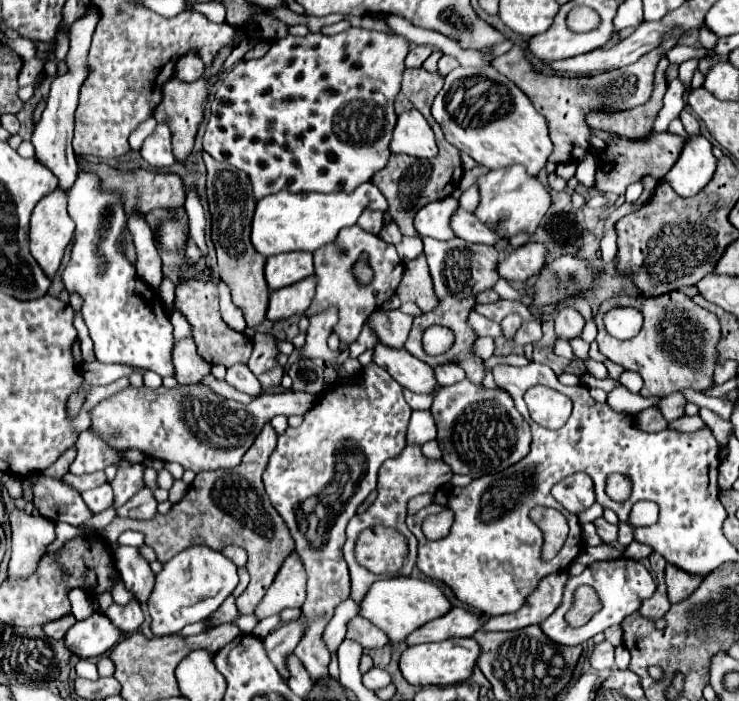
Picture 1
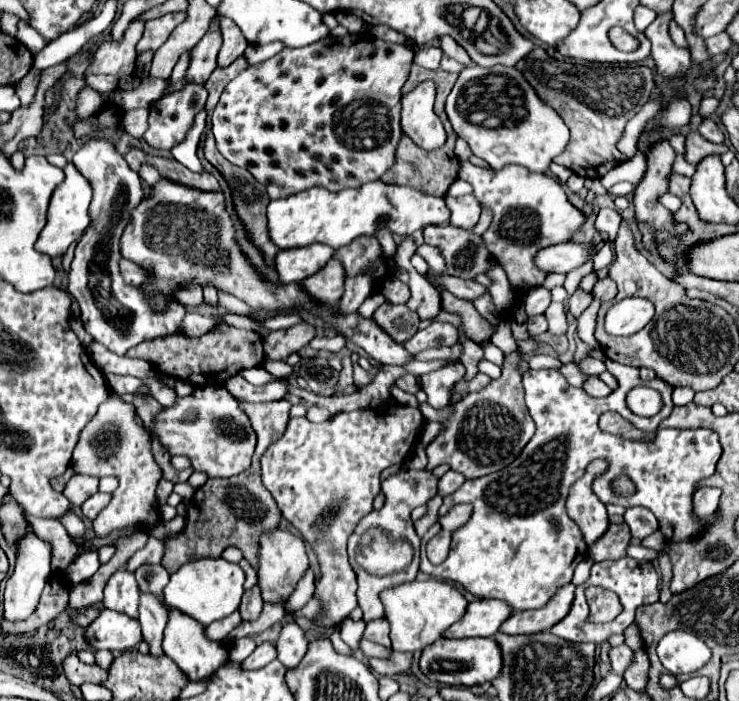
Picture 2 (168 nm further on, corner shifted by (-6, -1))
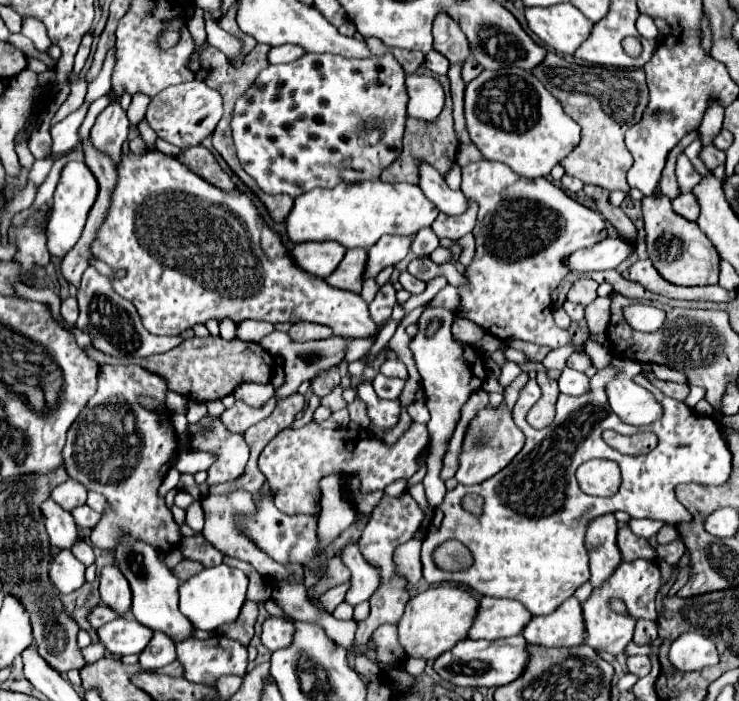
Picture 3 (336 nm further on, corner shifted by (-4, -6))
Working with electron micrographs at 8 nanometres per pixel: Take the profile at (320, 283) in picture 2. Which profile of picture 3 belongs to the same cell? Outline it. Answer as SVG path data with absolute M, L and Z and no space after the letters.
M361 247L347 251L339 267L325 281L333 287L361 293L361 281L363 281L361 275L365 271L365 257L367 257L367 251L361 251Z

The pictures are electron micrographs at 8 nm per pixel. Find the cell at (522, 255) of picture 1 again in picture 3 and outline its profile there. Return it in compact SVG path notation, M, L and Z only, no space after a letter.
M607 237L601 243L575 251L567 263L571 271L577 273L589 273L589 271L607 271L617 269L625 259L629 259L635 253L635 245L629 243L623 237Z

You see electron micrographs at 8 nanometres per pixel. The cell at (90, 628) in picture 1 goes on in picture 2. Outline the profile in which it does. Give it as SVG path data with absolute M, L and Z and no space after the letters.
M101 610L99 618L95 618L95 622L85 628L85 642L93 650L125 652L135 648L139 640L141 640L139 622L129 618L127 614L113 610Z

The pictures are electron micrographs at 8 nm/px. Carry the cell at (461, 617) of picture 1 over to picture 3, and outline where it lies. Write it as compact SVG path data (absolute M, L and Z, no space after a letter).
M481 597L477 619L471 627L471 639L503 639L521 635L531 621L531 613L515 599Z

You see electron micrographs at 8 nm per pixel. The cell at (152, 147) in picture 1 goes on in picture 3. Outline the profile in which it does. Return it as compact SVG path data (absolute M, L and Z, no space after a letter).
M195 79L189 83L179 83L179 85L167 87L157 97L153 97L147 107L145 117L161 139L177 145L179 149L185 149L185 147L199 145L205 137L213 135L217 123L223 117L223 99L215 89L211 89L203 81Z

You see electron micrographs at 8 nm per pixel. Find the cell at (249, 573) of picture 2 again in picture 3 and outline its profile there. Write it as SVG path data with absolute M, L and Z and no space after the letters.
M223 557L223 563L229 565L229 567L237 567L241 569L247 577L249 577L249 591L247 591L247 599L249 601L265 601L271 597L271 587L269 583L265 583L265 577L257 573L257 569L241 559L235 559L235 557Z

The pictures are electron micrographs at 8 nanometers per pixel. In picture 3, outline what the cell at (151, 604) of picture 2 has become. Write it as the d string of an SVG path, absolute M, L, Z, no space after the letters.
M161 631L153 633L153 639L145 647L145 651L139 655L139 665L143 669L161 669L167 663L175 661L175 645L167 635L161 635Z

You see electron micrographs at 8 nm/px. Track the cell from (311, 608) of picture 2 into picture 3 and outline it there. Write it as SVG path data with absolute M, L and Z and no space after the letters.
M343 583L343 585L337 585L337 587L331 587L327 593L321 595L321 603L325 605L325 609L331 613L339 603L343 603L345 599L345 593L347 589L351 587L351 583Z

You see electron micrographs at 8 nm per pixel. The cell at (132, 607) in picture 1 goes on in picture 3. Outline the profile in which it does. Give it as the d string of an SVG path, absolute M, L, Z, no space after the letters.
M105 565L99 575L99 593L105 605L125 615L131 609L131 587L117 565Z

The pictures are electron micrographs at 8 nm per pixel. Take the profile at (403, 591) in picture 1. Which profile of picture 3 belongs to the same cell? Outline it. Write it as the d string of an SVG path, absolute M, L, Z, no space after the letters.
M459 585L429 587L427 591L409 599L401 621L397 623L399 641L409 657L423 657L429 661L437 655L443 655L445 651L453 649L453 645L469 637L469 629L475 621L477 607L479 599L473 597L465 587Z

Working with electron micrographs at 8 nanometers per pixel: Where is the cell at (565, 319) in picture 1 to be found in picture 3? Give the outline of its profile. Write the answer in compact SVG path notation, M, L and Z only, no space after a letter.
M577 279L573 285L571 285L571 289L569 289L569 293L567 293L567 301L571 301L571 303L581 303L581 305L589 305L595 297L597 297L597 283L593 281L593 279Z

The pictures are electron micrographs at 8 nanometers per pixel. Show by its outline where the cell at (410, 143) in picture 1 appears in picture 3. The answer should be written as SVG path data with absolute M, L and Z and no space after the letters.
M407 75L405 79L409 105L407 115L421 119L421 121L433 121L445 103L443 87L433 77L421 77L421 75Z

